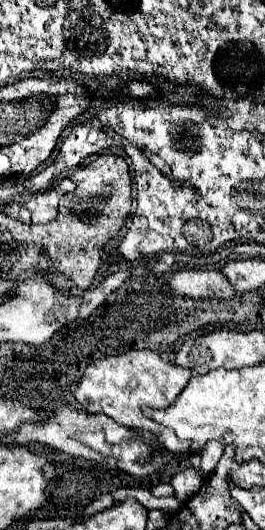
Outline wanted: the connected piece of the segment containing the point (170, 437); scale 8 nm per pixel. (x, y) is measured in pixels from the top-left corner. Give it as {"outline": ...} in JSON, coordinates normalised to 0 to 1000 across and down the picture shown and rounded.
{"outline":[[[494,660],[449,672],[396,672],[343,683],[313,702],[313,713],[283,736],[283,751],[321,774],[351,774],[351,781],[381,777],[479,808],[585,819],[600,834],[623,838],[630,853],[706,853],[721,838],[668,830],[660,815],[547,789],[532,766],[570,766],[570,770],[645,766],[660,751],[683,743],[683,736],[706,728],[713,713],[721,713],[713,694],[683,694],[668,687],[623,683],[577,660]]]}

